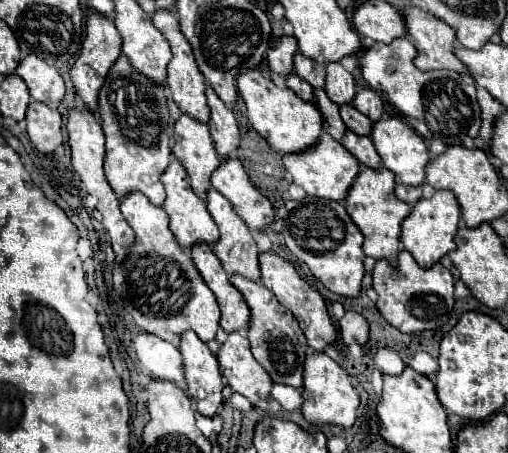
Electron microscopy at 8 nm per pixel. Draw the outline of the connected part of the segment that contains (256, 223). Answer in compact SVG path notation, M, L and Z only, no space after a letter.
M224 160L212 174L212 188L232 204L234 212L252 232L262 232L274 222L270 200L256 190L240 160Z

